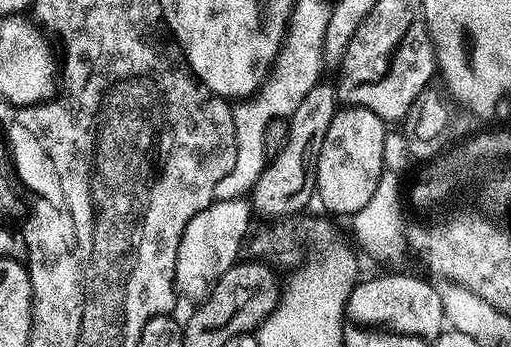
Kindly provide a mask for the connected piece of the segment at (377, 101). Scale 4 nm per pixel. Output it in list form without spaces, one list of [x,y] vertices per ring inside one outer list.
[[[418,17],[407,27],[407,32],[401,40],[396,41],[387,72],[381,73],[375,80],[367,80],[364,84],[351,89],[346,107],[358,106],[367,112],[375,112],[387,124],[400,123],[405,113],[411,108],[415,96],[419,96],[435,78],[435,59],[433,42],[429,39],[429,30],[425,26],[424,17]]]

